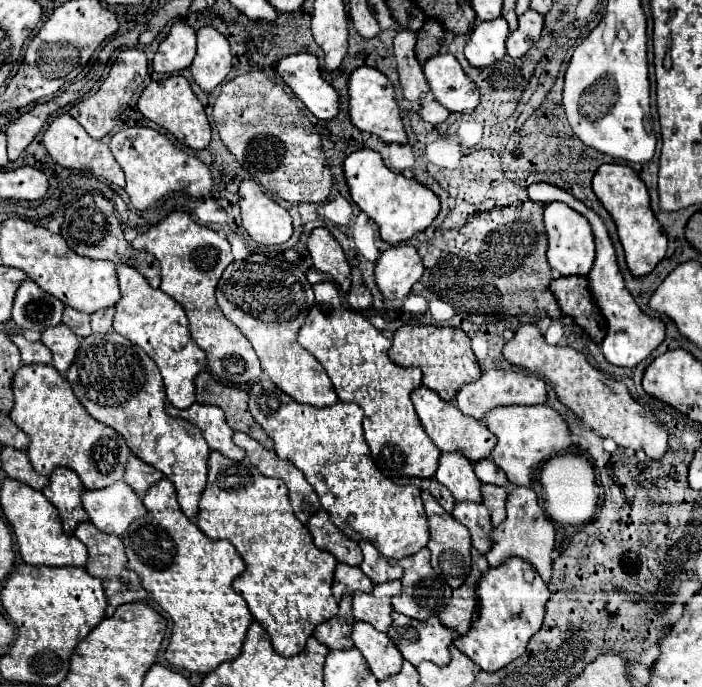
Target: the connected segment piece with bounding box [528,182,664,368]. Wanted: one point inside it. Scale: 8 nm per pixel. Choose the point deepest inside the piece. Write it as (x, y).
(631, 336)

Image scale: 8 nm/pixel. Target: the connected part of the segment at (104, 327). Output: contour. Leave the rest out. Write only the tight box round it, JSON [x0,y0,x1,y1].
[92,308,114,332]

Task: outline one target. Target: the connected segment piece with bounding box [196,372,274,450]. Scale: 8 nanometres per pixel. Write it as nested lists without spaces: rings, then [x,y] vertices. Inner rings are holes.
[[[200,372],[196,376],[196,398],[200,404],[220,406],[226,412],[226,422],[236,432],[246,432],[258,440],[266,450],[274,448],[272,438],[258,426],[248,410],[248,392],[216,382],[210,372]]]

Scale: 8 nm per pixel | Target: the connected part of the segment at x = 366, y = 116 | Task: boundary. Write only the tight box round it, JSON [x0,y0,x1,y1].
[348,66,406,144]

